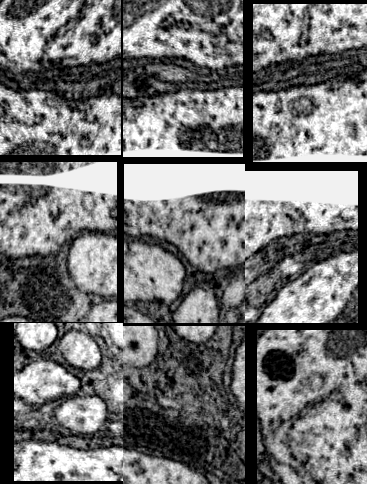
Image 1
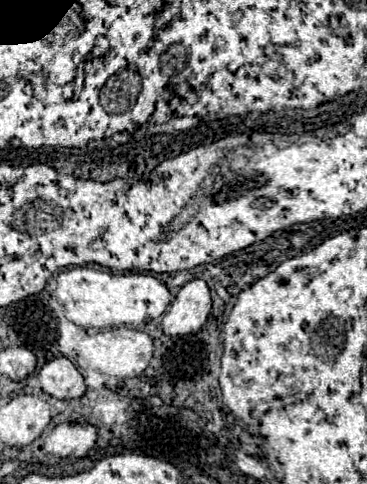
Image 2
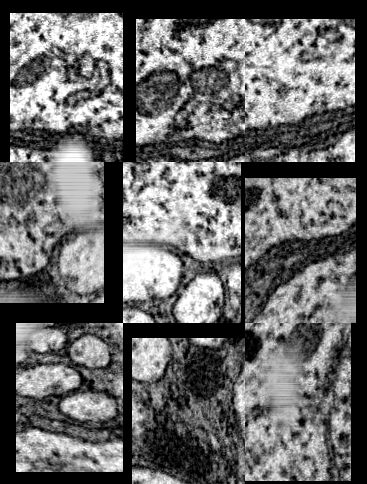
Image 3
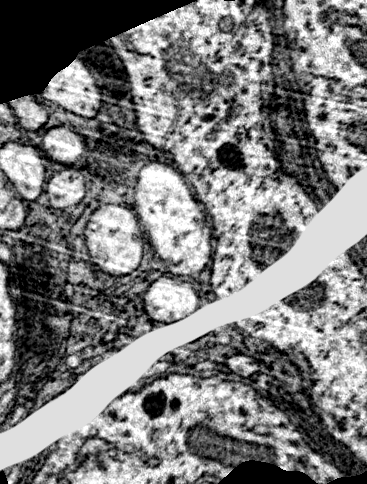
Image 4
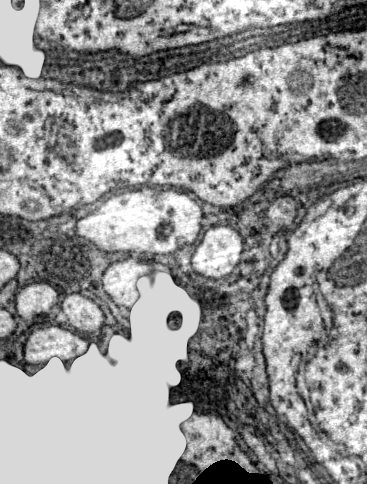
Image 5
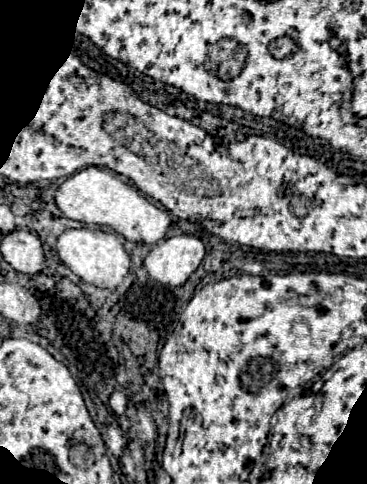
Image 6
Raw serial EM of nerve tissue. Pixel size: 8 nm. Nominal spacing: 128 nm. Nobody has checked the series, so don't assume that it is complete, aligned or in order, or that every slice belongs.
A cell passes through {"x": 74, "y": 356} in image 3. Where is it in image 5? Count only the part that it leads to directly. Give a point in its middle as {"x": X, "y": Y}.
{"x": 86, "y": 316}

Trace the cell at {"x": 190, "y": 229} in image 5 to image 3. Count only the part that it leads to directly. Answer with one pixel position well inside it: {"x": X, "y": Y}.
{"x": 86, "y": 264}

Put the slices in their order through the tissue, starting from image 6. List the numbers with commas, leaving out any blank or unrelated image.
6, 2, 3, 1, 4, 5

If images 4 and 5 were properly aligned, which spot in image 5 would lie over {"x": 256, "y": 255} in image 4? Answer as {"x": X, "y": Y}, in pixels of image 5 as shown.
{"x": 199, "y": 155}

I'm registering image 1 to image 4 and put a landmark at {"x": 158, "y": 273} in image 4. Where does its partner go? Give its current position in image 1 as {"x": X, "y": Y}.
{"x": 177, "y": 315}

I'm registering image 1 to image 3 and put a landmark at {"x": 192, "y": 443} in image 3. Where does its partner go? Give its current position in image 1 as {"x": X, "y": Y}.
{"x": 177, "y": 423}

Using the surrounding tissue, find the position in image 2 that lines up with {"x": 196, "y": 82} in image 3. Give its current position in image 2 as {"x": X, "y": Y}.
{"x": 167, "y": 58}

